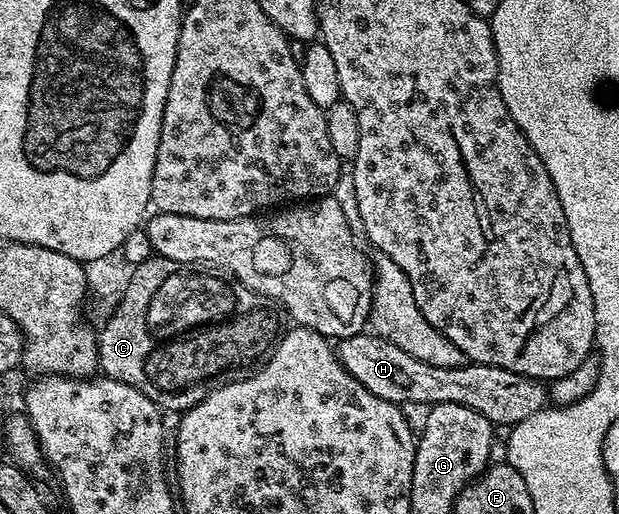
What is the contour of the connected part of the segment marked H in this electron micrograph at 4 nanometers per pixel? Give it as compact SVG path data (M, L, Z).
M363 332L341 339L336 353L342 366L373 395L398 405L414 402L431 406L436 403L458 403L480 411L495 426L509 428L542 410L548 402L547 387L539 379L520 376L494 365L466 362L453 368L439 368L409 356L398 345L373 332Z

